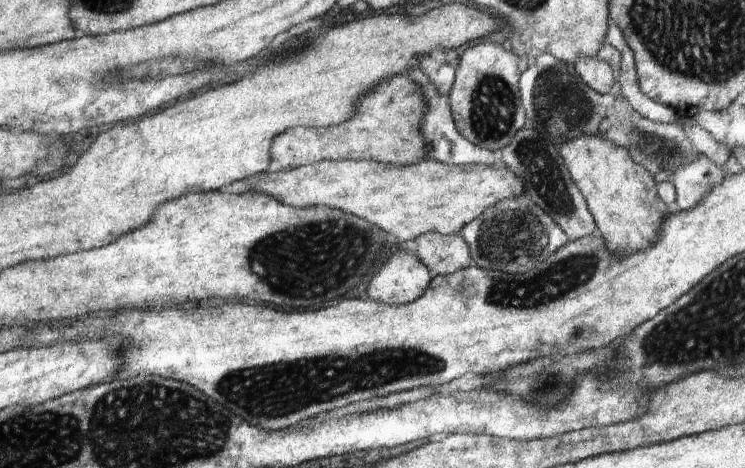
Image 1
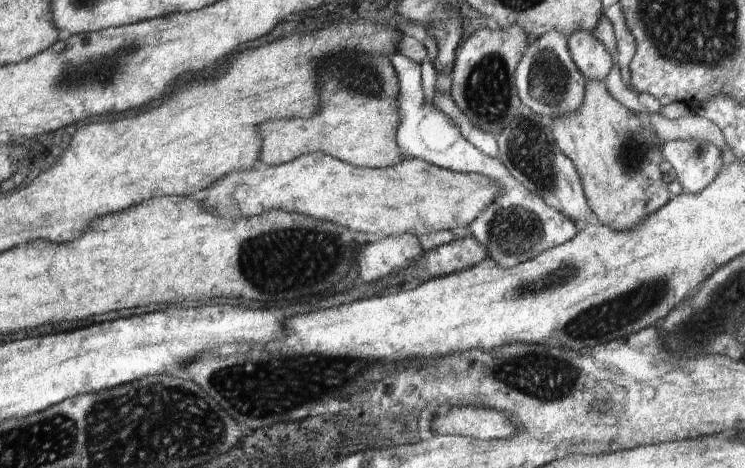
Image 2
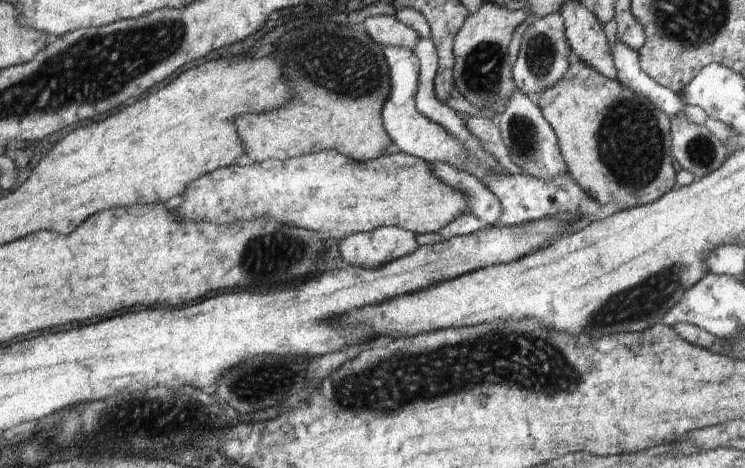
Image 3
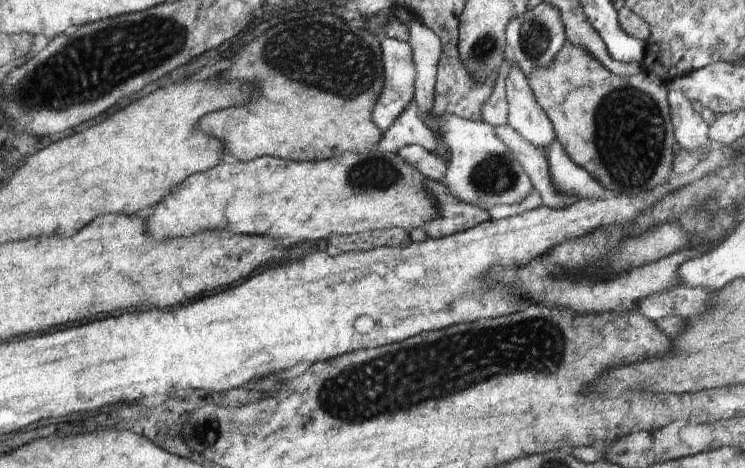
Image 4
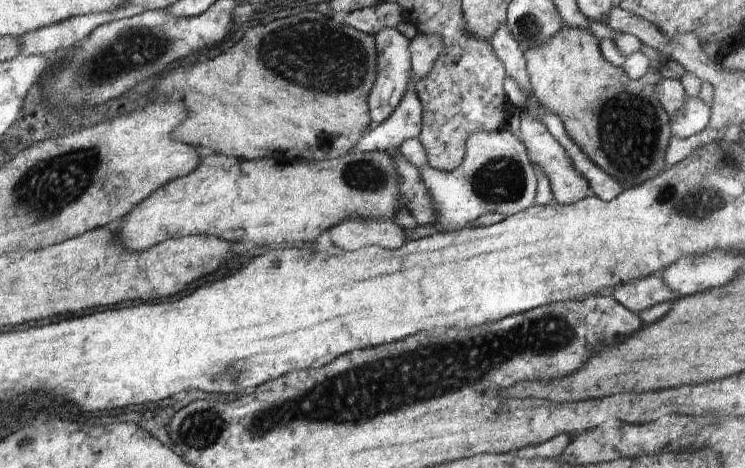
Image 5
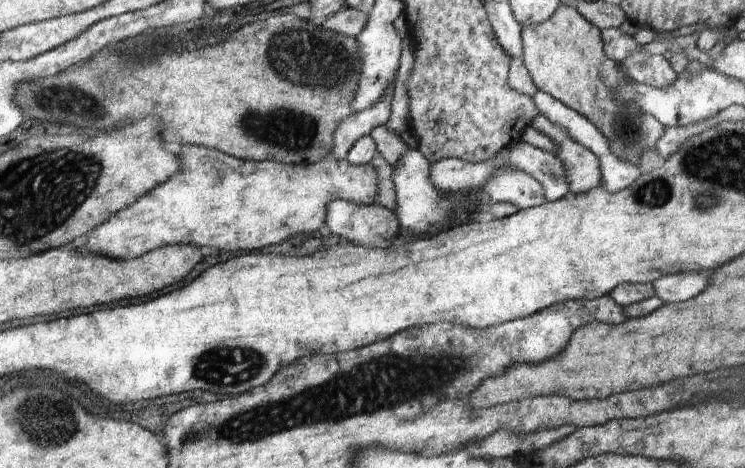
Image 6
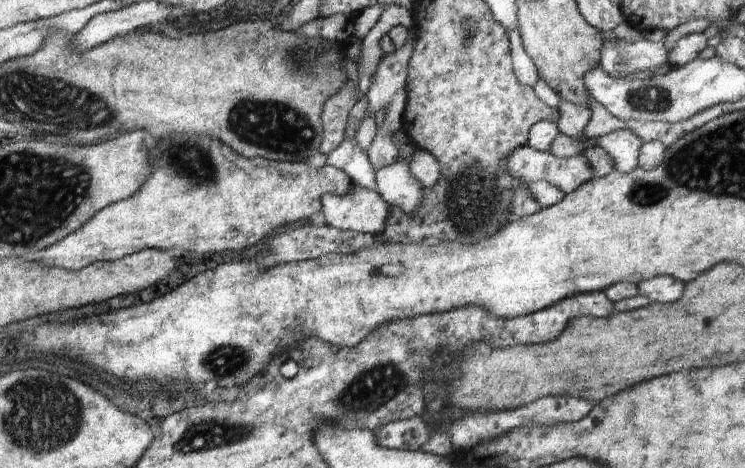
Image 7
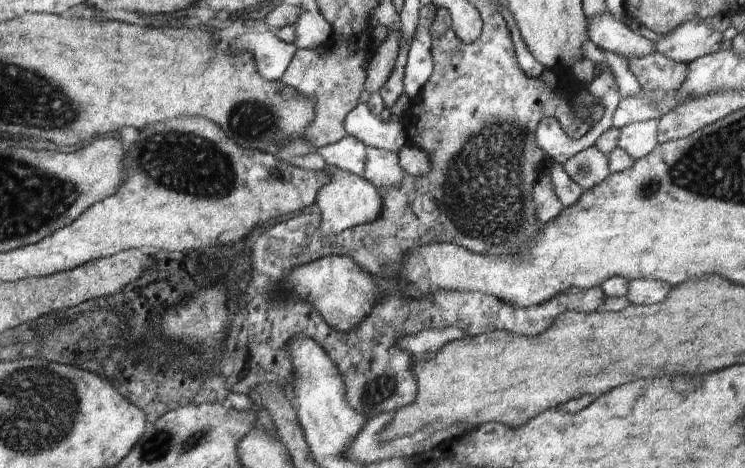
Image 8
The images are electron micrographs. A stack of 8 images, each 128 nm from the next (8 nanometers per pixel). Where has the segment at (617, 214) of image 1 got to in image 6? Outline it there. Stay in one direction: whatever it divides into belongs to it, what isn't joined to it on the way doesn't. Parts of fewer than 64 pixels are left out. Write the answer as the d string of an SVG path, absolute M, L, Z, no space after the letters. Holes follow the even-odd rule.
M562 4L550 16L550 20L522 27L522 59L538 90L584 116L608 138L614 156L640 168L642 152L657 147L658 140L664 136L665 126L652 114L642 112L640 104L636 102L616 102L614 94L620 85L626 82L632 84L634 80L624 76L620 63L606 56L602 35L603 32L590 24L575 8Z

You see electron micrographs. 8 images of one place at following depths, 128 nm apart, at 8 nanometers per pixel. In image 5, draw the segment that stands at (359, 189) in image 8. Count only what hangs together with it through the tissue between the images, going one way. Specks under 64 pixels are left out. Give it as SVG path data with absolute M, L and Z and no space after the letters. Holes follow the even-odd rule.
M348 218L328 230L334 246L355 251L372 245L397 249L406 244L407 231L400 225L386 220L362 220Z

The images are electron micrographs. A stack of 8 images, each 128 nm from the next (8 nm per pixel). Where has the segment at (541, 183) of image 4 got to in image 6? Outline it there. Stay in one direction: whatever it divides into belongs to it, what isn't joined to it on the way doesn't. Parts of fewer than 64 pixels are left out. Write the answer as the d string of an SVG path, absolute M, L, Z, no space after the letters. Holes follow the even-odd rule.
M536 116L528 124L528 130L531 128L556 142L558 148L556 152L552 152L552 156L556 156L566 168L568 190L570 190L568 194L578 196L600 185L600 160L590 152L589 148L574 142L562 128L556 128L545 116Z

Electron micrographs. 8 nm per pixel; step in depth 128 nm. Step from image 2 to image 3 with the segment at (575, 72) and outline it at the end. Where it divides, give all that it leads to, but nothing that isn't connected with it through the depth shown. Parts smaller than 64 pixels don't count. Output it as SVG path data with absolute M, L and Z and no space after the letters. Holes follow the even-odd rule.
M548 14L544 18L536 19L522 34L520 50L513 63L512 72L515 87L522 94L526 94L528 98L536 101L544 90L548 90L554 84L560 84L560 80L564 80L564 76L568 74L568 68L570 68L568 61L570 51L561 14Z

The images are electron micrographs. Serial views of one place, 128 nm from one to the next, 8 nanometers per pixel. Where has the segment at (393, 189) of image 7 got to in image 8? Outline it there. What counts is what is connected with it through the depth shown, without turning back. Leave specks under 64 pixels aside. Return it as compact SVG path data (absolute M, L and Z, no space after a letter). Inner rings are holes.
M379 148L366 149L366 180L377 189L400 186L404 171L398 162L398 153Z

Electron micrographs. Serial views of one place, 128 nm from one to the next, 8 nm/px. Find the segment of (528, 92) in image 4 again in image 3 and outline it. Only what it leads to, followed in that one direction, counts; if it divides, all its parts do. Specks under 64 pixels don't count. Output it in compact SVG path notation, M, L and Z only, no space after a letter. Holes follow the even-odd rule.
M514 87L512 90L512 96L508 98L506 110L496 123L502 132L502 140L508 154L510 154L510 160L518 168L522 168L528 174L528 178L552 180L564 172L569 173L557 143L556 133L544 118L537 101L528 98L526 94L522 94L518 88Z

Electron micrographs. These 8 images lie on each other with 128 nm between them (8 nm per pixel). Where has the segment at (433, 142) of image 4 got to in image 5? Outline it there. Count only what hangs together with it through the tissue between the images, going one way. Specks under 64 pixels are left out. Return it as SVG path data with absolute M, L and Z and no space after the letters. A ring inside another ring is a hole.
M414 71L410 72L410 78L408 78L408 90L406 90L404 98L400 100L398 108L390 114L388 121L382 122L382 124L376 126L376 128L371 127L370 132L366 132L366 136L356 144L356 151L368 153L374 151L387 152L399 148L404 140L418 138L418 136L420 136L420 133L422 132L421 104L416 94L415 82L412 82L412 78L414 78Z

